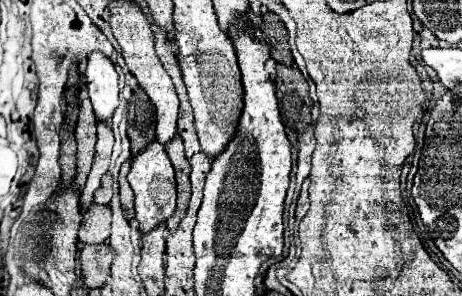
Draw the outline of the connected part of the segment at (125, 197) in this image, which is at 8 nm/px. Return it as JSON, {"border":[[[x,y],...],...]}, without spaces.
{"border":[[[126,161],[120,169],[120,177],[118,177],[118,183],[120,183],[120,203],[122,203],[122,209],[124,209],[124,217],[126,219],[132,219],[134,217],[134,193],[126,181],[126,175],[130,171],[130,161]]]}

